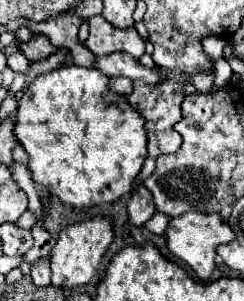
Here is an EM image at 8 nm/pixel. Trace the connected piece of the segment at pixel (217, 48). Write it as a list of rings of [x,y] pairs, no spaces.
[[[212,36],[212,38],[206,38],[206,40],[202,40],[204,52],[206,52],[206,54],[208,54],[212,60],[218,60],[218,58],[222,58],[224,44],[226,44],[226,40],[224,40],[224,38],[218,38],[218,36]]]

